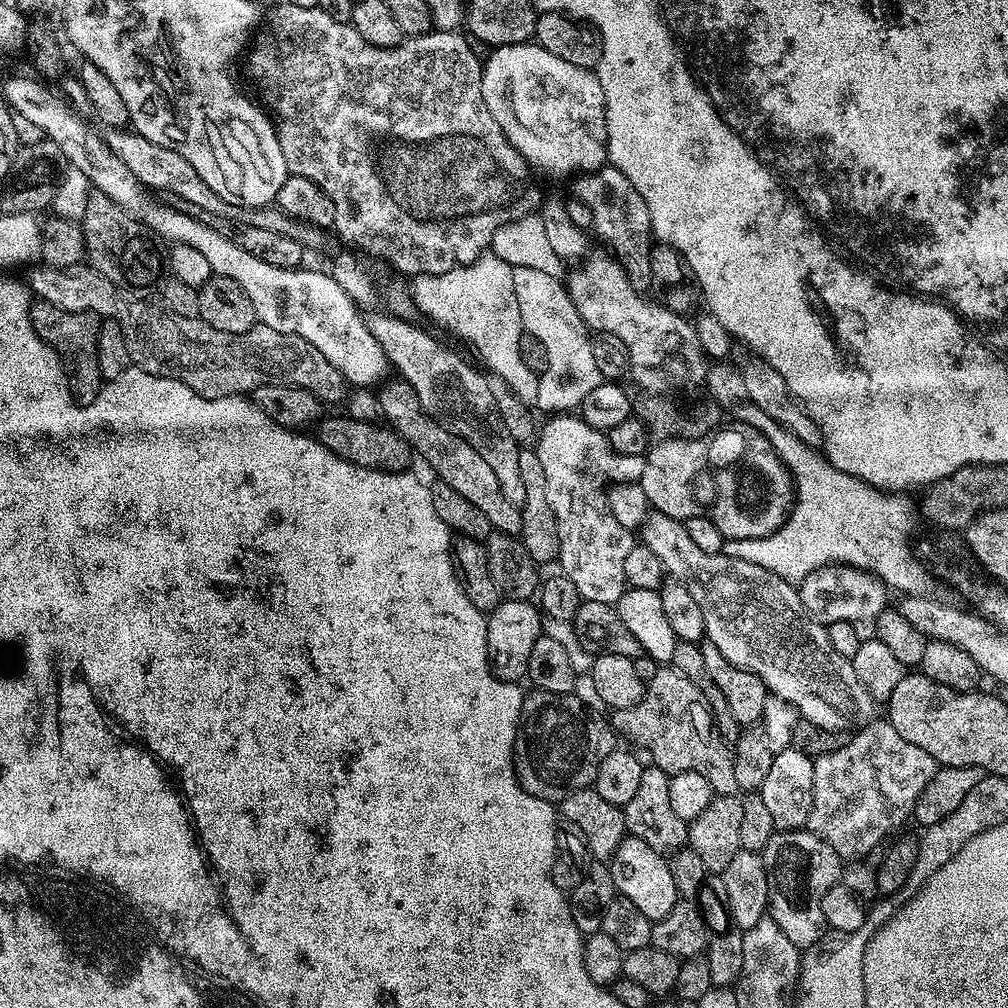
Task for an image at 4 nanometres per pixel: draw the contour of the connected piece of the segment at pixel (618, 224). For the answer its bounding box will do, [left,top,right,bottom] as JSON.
[578,166,654,290]

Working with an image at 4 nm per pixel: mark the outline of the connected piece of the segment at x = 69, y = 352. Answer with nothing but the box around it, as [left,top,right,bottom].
[28,299,106,404]

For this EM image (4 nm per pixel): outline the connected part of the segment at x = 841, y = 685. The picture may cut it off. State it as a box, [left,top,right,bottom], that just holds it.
[638,511,874,732]

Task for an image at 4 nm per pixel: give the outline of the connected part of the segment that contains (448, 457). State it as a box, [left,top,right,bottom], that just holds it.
[378,378,520,536]

